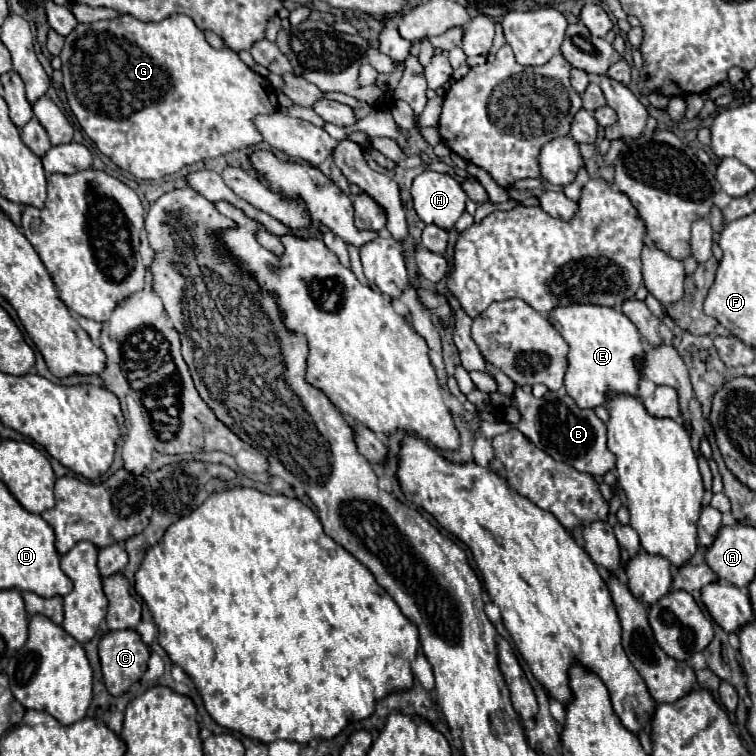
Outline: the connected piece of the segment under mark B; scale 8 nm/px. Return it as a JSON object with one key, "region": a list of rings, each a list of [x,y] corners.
{"region":[[[521,386],[515,388],[515,406],[521,412],[521,422],[517,428],[553,460],[565,462],[579,472],[593,476],[603,476],[615,468],[615,454],[607,448],[607,428],[595,416],[593,410],[581,410],[565,388],[557,392],[547,392],[543,398],[535,398],[531,392],[525,392]]]}

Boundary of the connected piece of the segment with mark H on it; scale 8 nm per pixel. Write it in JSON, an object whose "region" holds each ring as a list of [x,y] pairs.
{"region":[[[433,170],[421,172],[411,186],[415,212],[425,224],[435,224],[451,230],[459,216],[465,212],[467,194],[461,184],[447,174]]]}

